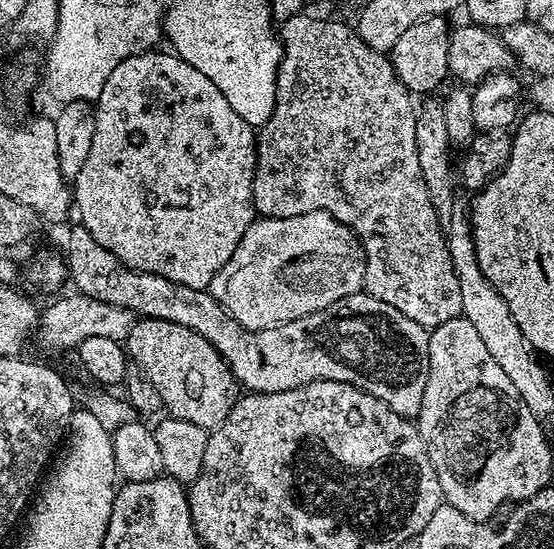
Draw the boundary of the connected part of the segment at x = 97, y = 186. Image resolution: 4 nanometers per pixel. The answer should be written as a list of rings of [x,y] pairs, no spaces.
[[[153,49],[143,51],[134,57],[126,57],[110,77],[106,77],[106,85],[102,85],[102,93],[94,104],[96,120],[94,121],[94,141],[91,142],[90,153],[83,162],[82,169],[74,178],[74,211],[80,219],[79,226],[85,227],[102,245],[102,249],[110,249],[118,261],[125,263],[130,269],[142,273],[154,273],[158,277],[166,277],[178,285],[190,285],[190,289],[208,291],[214,277],[230,257],[234,257],[234,249],[238,249],[238,241],[246,233],[246,229],[254,221],[252,210],[252,182],[256,168],[256,137],[257,132],[222,97],[222,89],[206,77],[206,73],[198,73],[194,65],[182,61],[171,50]]]

